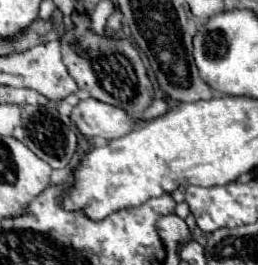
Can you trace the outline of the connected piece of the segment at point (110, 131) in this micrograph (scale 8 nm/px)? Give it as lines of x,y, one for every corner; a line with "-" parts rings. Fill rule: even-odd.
96,99
80,101
72,113
72,123
86,137
104,137
118,139
134,129
134,119
126,115
126,111
118,107
110,107
106,103
98,103

